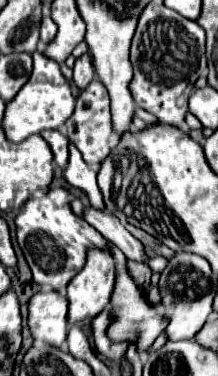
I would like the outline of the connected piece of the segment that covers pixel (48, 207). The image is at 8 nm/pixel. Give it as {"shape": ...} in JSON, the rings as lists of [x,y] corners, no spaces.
{"shape":[[[56,187],[56,189],[50,189],[48,193],[44,193],[42,197],[32,197],[24,203],[24,209],[16,215],[16,239],[18,239],[18,245],[32,269],[32,275],[34,275],[34,281],[38,285],[50,285],[54,291],[62,291],[66,289],[66,285],[74,279],[74,275],[84,267],[86,263],[86,249],[94,247],[94,249],[104,249],[104,251],[110,251],[110,243],[92,227],[88,225],[82,217],[74,215],[72,207],[70,207],[70,193],[68,189],[64,187]]]}

